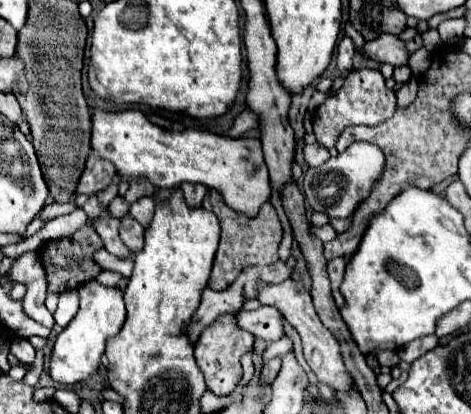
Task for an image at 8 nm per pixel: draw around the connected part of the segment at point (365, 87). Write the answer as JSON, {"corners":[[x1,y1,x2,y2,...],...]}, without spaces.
{"corners":[[361,68,361,70,351,70,345,76,343,86,329,96,313,114,313,132,317,136,317,142,325,148,333,148,339,134,347,126,355,124,365,124,365,126,377,126,385,120,389,120,395,112,395,92,385,86,385,78,379,70,373,68]]}

